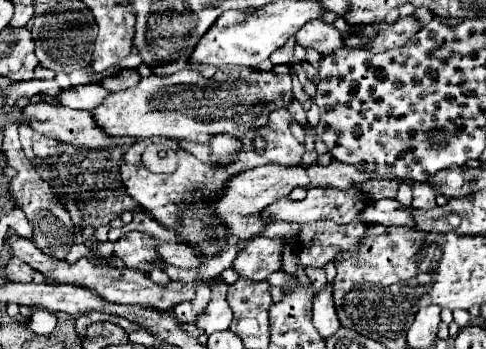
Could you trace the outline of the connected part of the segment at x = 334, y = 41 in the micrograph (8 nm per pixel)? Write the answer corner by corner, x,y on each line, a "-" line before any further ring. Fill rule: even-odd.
314,19
310,23
306,23
298,33
296,33
298,45
302,47
312,47
316,49
322,57
332,55
336,49
340,49
344,45
340,31
334,25
328,25
320,19

